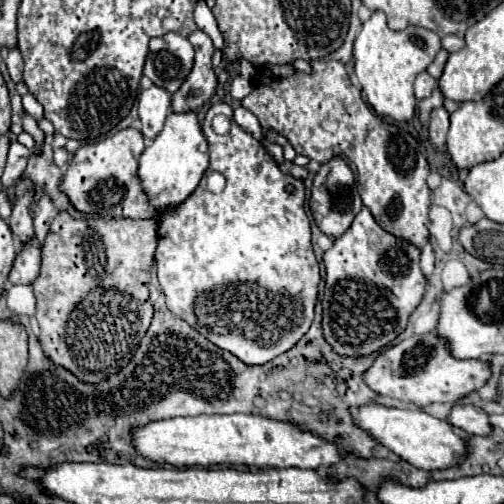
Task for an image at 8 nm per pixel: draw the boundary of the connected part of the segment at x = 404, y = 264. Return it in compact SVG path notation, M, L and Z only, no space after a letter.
M363 207L351 227L325 251L327 267L323 293L323 337L337 355L367 357L391 345L405 331L409 315L421 303L425 277L419 269L421 251L411 243L389 235Z

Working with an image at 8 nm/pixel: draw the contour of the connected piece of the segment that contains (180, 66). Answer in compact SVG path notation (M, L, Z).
M167 33L151 39L143 75L149 77L153 85L165 89L167 93L175 93L187 79L191 67L193 45L187 41L187 37Z

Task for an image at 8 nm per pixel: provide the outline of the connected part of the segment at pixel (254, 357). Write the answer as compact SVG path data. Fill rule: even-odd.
M215 103L209 107L203 121L203 135L209 143L209 167L205 177L187 203L181 203L175 211L163 213L157 227L159 243L155 261L159 283L167 297L167 307L197 333L229 351L245 365L265 365L295 347L313 321L319 265L311 247L311 227L303 207L305 187L301 181L285 175L261 141L235 123L231 105ZM217 113L231 119L231 129L225 135L217 135L211 127ZM213 171L223 173L227 179L227 185L219 195L207 189L207 175ZM287 185L293 185L293 193L287 191Z

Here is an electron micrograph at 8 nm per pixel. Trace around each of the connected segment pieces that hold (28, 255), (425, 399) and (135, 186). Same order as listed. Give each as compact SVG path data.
M33 239L17 253L13 269L9 273L9 281L15 285L31 285L39 275L39 265L41 265L41 251L37 239Z
M435 331L413 335L383 351L365 375L365 383L379 395L427 407L431 403L457 403L465 395L481 389L491 377L491 361L487 359L455 359L447 339Z
M131 127L117 131L101 143L83 145L73 155L59 187L69 197L71 205L85 215L113 219L149 219L153 217L155 209L147 203L147 195L143 195L137 179L137 163L143 149L143 135Z

